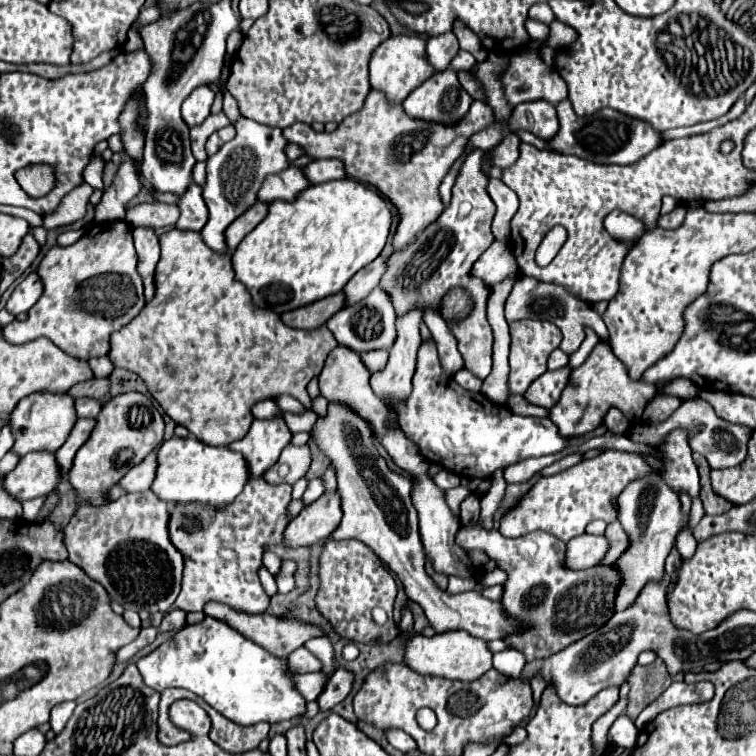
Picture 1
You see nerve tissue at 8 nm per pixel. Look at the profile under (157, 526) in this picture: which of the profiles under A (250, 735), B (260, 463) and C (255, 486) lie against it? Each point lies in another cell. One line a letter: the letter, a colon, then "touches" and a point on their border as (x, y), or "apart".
A: apart
B: apart
C: touches (180, 554)

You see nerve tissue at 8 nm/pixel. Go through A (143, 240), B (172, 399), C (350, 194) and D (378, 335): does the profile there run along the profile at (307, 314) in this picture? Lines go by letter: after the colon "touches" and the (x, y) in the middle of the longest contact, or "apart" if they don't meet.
A: apart
B: touches (299, 326)
C: touches (310, 303)
D: touches (334, 314)

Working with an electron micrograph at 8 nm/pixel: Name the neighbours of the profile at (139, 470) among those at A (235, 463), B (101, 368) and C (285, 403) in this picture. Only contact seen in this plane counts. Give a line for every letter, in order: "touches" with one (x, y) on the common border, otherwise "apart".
A: touches (155, 470)
B: apart
C: apart

